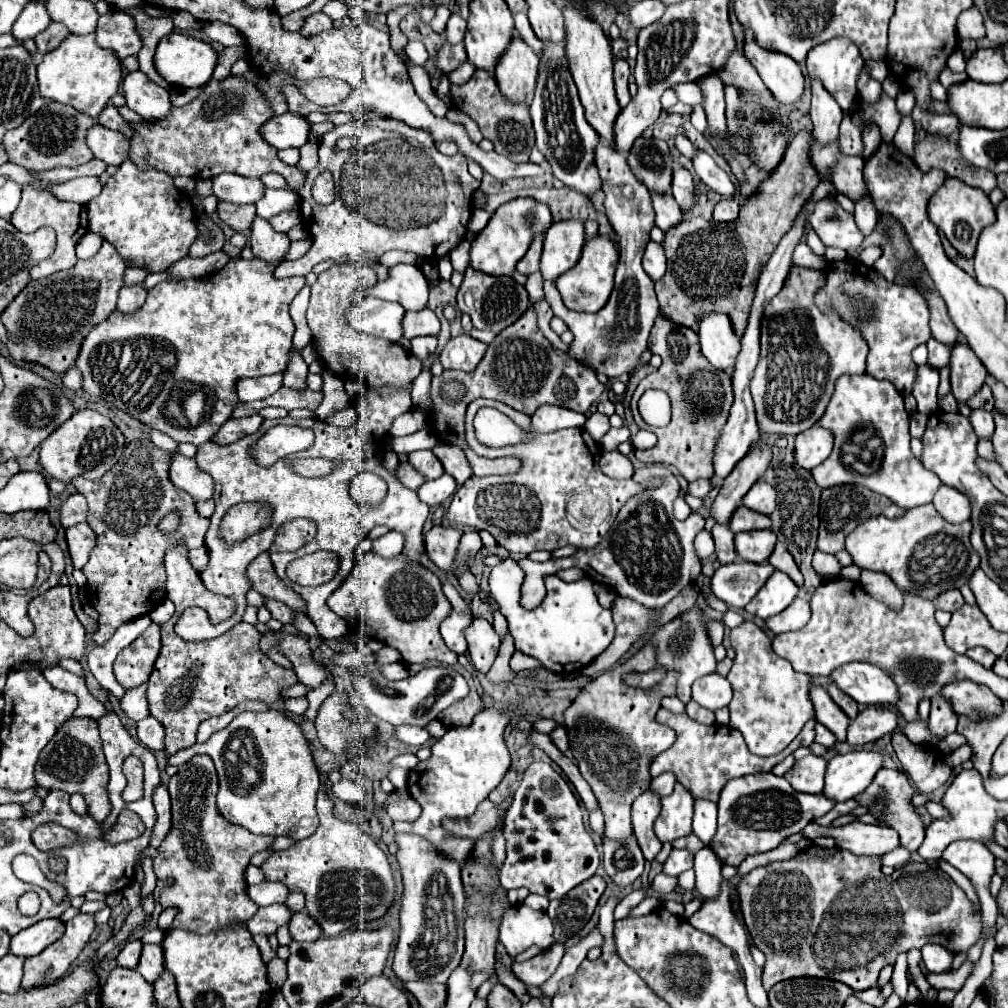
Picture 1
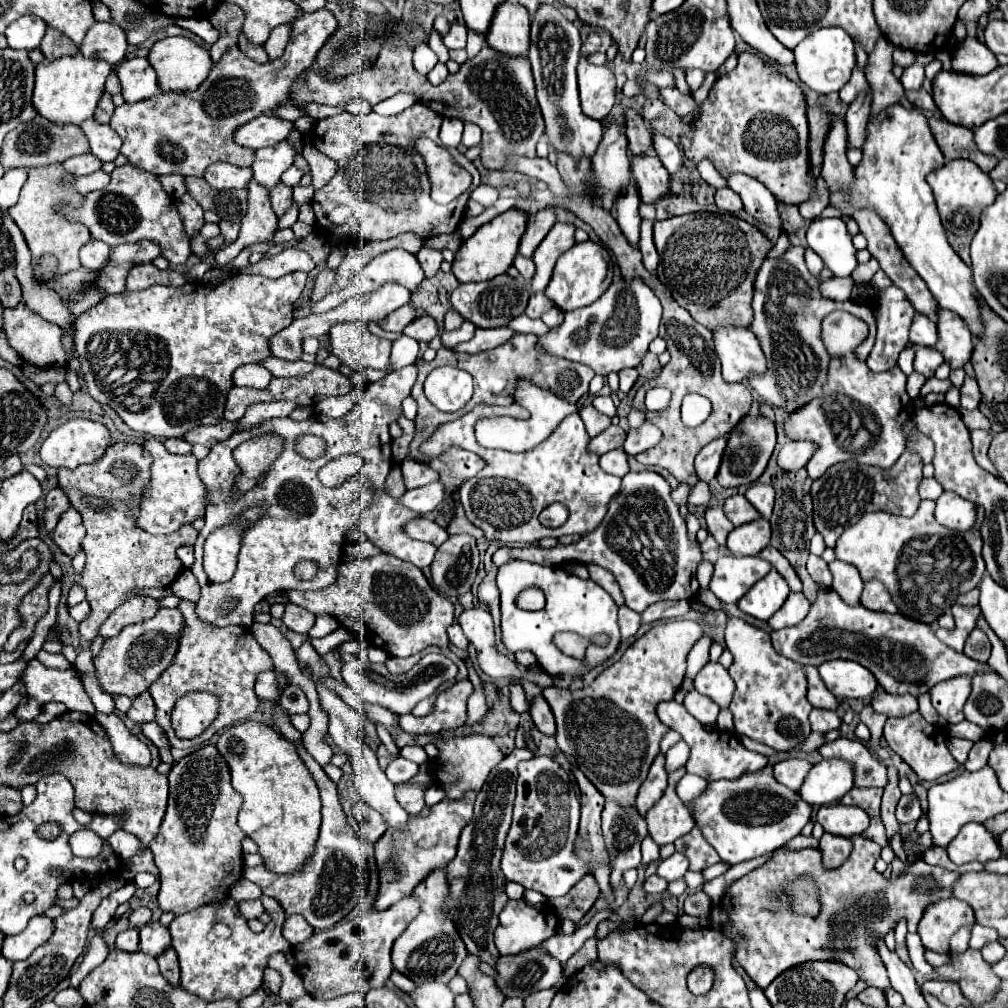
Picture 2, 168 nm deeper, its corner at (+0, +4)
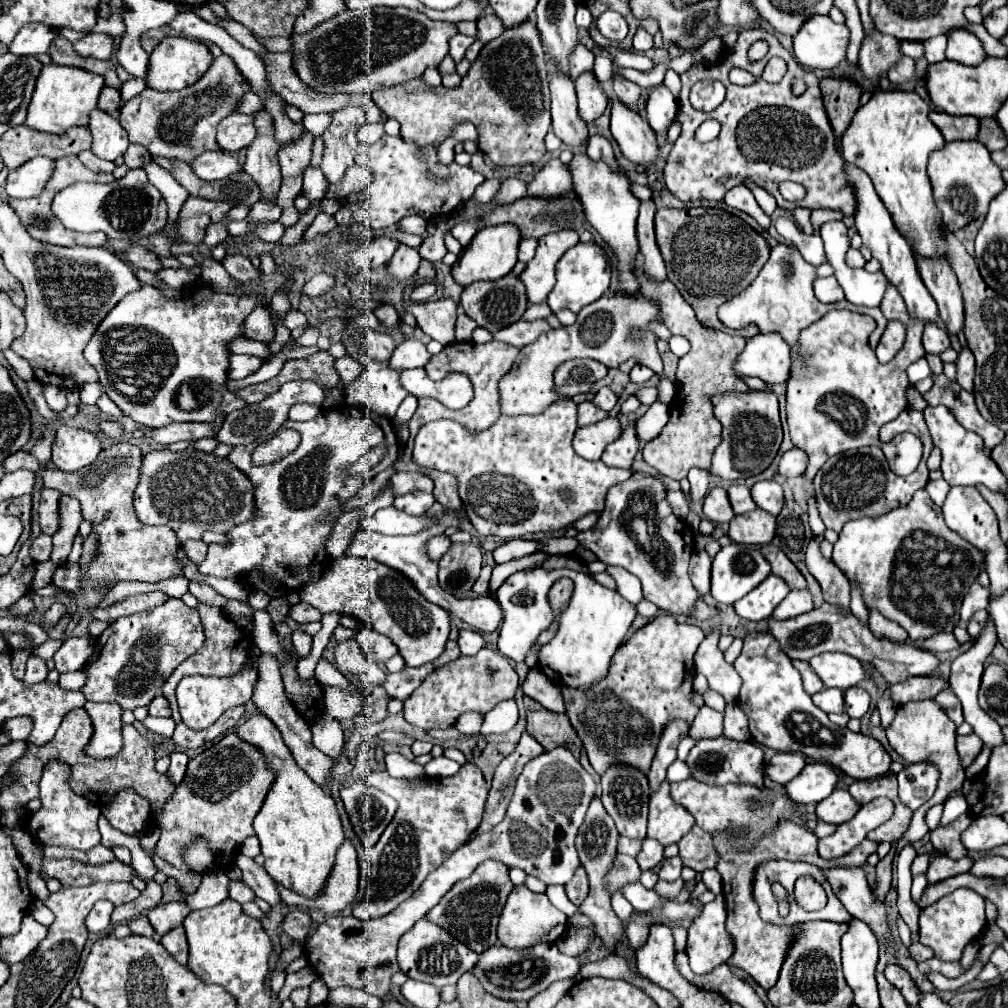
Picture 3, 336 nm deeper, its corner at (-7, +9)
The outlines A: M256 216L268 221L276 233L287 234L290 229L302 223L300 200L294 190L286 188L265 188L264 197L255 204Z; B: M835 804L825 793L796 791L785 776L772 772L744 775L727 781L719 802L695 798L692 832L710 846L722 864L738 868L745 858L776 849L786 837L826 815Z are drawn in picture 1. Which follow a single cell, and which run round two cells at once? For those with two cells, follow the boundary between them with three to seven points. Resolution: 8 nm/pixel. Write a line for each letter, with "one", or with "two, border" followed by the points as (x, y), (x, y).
A: two, border (298, 209), (294, 208), (291, 211), (281, 212), (268, 221)
B: two, border (716, 802), (717, 826), (710, 845)

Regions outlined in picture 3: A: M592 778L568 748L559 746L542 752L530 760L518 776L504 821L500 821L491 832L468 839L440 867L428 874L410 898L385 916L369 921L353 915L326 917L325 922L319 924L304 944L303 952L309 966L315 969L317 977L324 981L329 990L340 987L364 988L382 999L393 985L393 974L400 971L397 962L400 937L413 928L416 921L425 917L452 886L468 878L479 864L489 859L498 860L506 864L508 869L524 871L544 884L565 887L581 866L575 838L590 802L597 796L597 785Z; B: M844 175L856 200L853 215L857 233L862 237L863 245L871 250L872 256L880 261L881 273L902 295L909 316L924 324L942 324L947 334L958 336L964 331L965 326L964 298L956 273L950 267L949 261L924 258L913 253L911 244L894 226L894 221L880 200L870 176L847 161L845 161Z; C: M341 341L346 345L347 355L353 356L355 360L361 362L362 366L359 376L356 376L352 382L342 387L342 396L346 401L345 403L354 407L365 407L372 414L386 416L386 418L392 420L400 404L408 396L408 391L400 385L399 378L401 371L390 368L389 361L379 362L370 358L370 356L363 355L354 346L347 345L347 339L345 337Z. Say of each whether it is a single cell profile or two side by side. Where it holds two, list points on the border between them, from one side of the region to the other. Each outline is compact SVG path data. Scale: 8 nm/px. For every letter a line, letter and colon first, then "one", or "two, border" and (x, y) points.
A: one
B: two, border (915, 254), (917, 271), (937, 306), (940, 323)
C: one

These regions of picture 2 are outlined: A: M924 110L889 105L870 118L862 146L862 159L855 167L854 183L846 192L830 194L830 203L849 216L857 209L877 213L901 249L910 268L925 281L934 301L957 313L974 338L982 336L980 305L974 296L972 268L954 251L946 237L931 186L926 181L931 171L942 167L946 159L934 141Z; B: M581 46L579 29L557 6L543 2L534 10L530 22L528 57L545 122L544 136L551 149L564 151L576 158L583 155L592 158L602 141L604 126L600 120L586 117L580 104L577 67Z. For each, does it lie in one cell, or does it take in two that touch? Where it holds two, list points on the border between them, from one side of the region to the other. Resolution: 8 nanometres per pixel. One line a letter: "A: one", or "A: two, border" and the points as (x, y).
A: one
B: one

